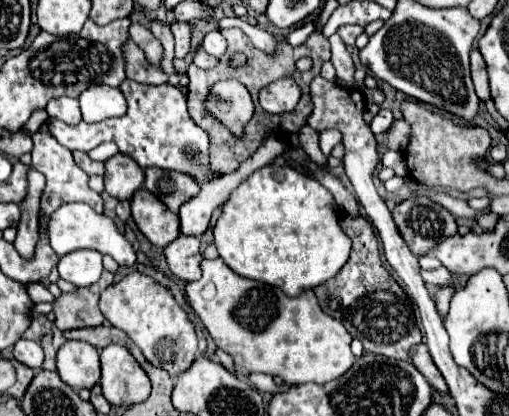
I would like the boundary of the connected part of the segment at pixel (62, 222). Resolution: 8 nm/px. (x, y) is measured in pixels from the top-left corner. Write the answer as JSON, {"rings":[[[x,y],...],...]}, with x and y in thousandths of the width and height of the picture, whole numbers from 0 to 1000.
{"rings":[[[122,490],[98,524],[94,524],[94,572],[98,591],[114,615],[126,615],[153,596],[181,596],[200,611],[216,611],[236,639],[263,639],[267,635],[267,606],[259,587],[232,558],[224,534],[204,519],[189,514],[173,490]]]}

